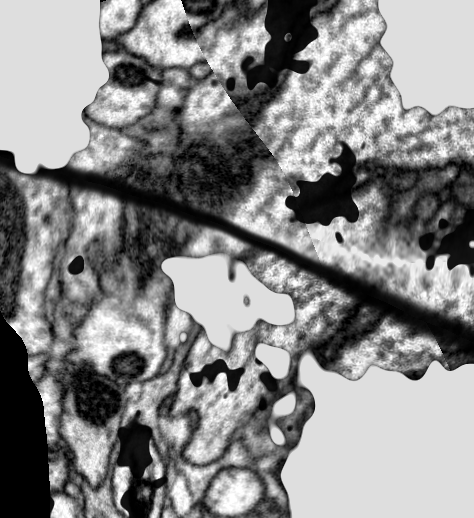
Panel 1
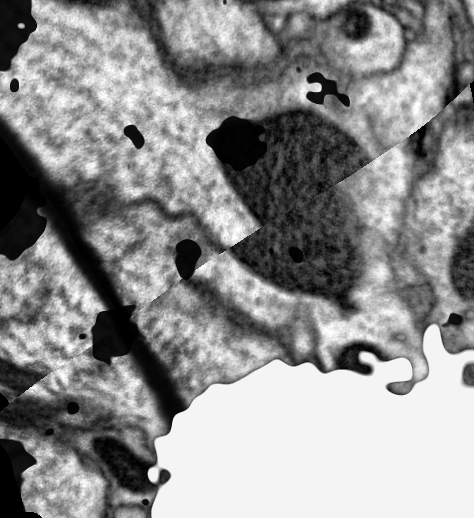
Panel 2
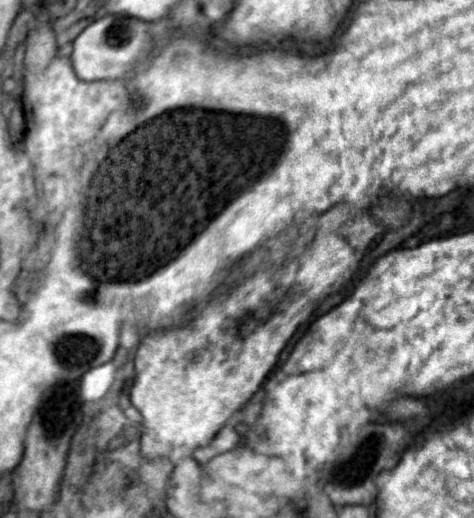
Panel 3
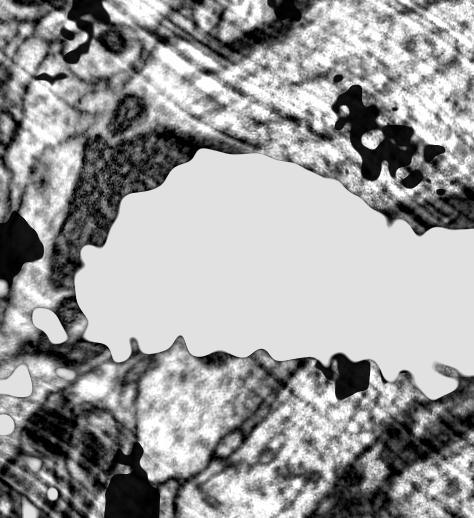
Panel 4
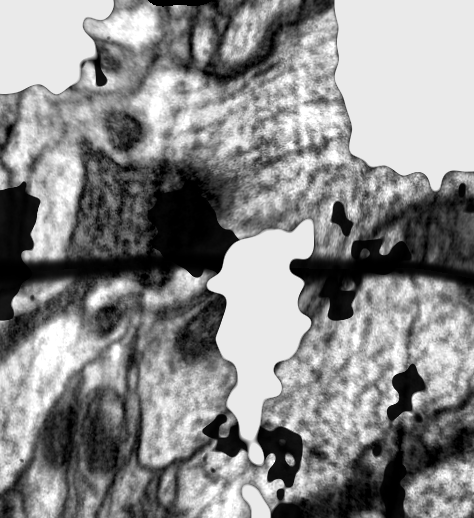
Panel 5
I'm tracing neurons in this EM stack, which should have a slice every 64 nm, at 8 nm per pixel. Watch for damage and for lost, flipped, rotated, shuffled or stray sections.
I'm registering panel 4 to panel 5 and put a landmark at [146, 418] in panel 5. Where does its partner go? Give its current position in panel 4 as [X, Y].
[142, 432]

